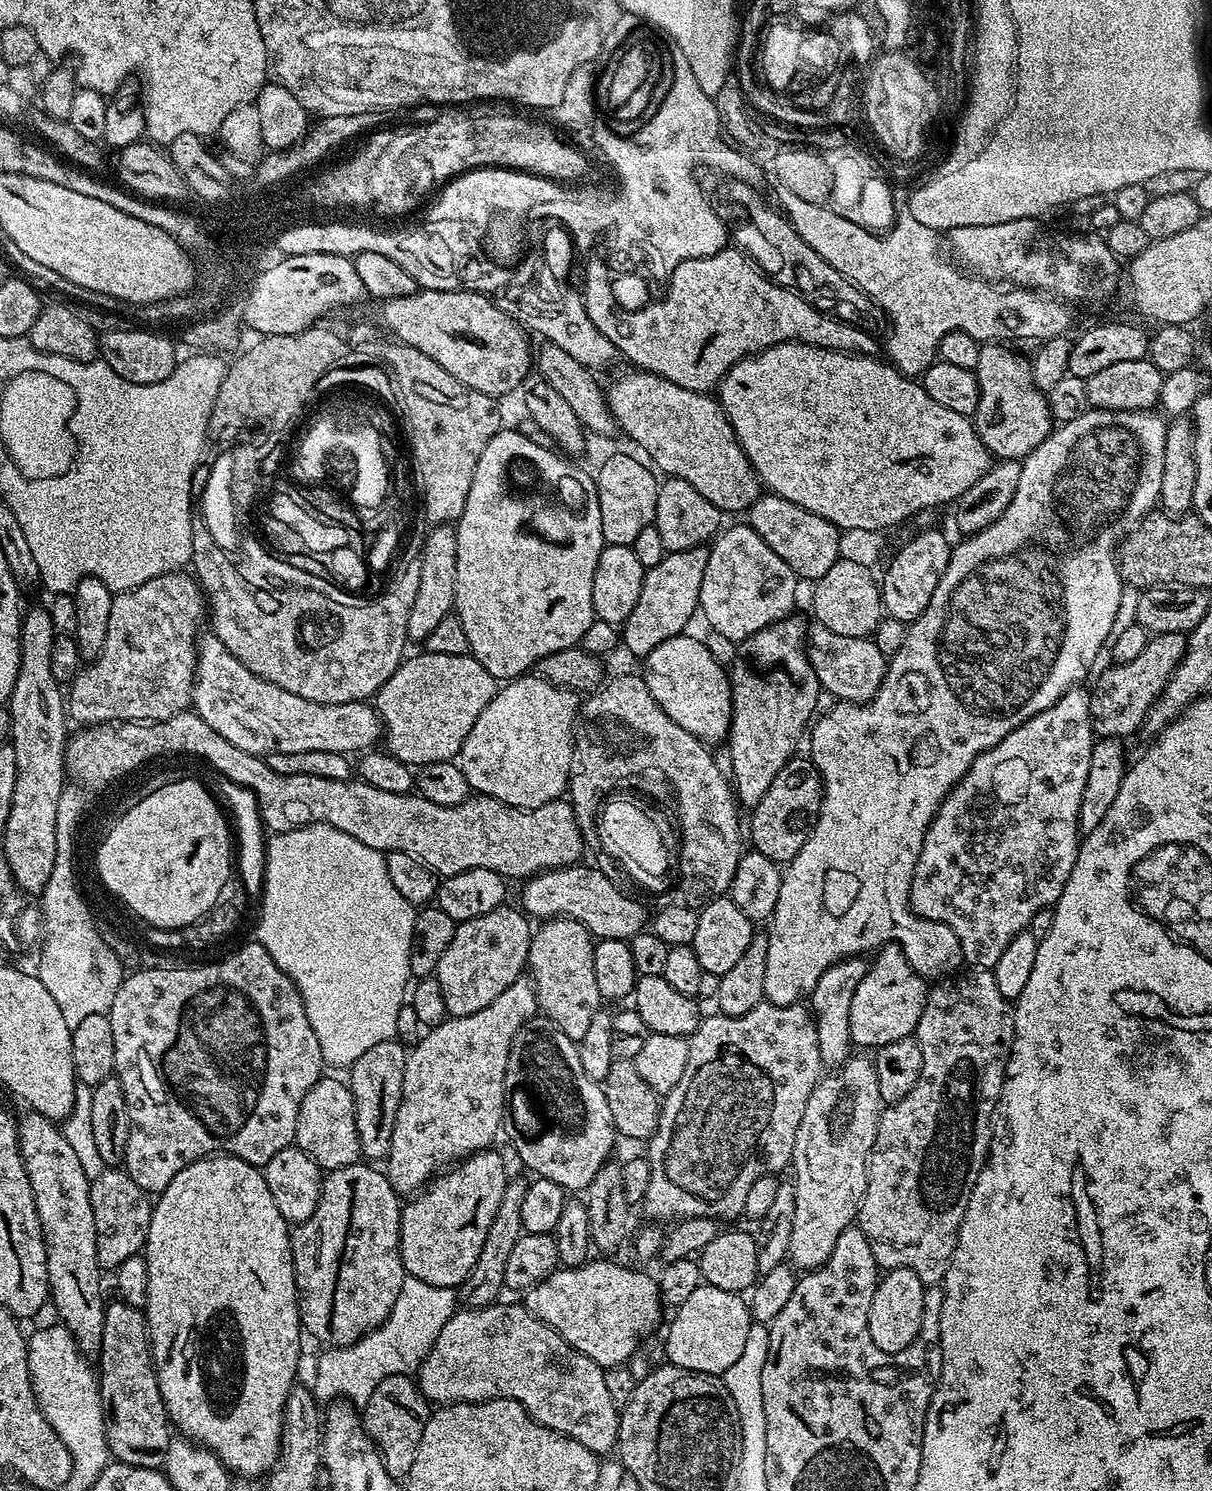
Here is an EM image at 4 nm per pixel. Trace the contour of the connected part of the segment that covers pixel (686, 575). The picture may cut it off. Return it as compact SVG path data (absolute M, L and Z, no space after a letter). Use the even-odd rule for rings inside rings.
M701 546L682 550L681 552L668 552L658 562L658 566L647 569L642 582L642 594L638 594L638 606L630 610L630 618L626 618L622 625L622 644L628 647L639 658L647 658L650 650L670 638L681 635L684 628L692 620L692 615L697 615L700 607L700 591L702 590L702 574L706 574L706 562L708 561L708 548Z

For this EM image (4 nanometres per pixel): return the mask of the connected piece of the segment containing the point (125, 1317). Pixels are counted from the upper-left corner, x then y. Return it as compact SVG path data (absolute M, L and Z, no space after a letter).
M123 1302L105 1307L99 1360L98 1383L100 1399L106 1402L104 1433L109 1453L121 1464L163 1469L174 1432L158 1386L148 1343L148 1322L141 1309Z

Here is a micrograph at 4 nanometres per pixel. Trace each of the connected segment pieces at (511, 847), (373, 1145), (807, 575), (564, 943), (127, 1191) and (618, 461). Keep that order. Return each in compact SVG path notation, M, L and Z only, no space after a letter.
M349 778L344 780L344 786L334 786L334 830L342 830L342 834L350 834L350 838L358 838L358 842L362 842L366 846L370 846L374 850L382 853L390 852L405 852L414 858L418 858L431 868L433 872L439 874L441 877L453 876L459 872L466 870L474 870L481 868L482 870L494 870L498 875L511 878L511 876L520 876L519 878L531 878L537 876L540 872L549 872L555 868L570 868L581 863L580 855L585 855L583 838L580 836L578 822L575 821L575 812L567 799L561 798L559 800L551 800L546 806L538 806L531 810L523 808L512 808L508 804L503 804L497 800L492 800L488 796L481 796L479 794L469 795L468 799L462 801L458 806L438 806L434 802L425 800L419 794L409 794L403 796L402 794L390 794L386 790L378 790L374 786L361 782L356 778Z
M396 1038L378 1042L378 1046L370 1046L370 1050L362 1054L362 1058L358 1058L350 1065L350 1087L356 1103L360 1150L363 1159L368 1162L383 1161L390 1150L390 1138L402 1094L406 1059L406 1048L399 1043L403 1044Z
M761 494L751 506L746 509L747 523L752 525L752 529L790 566L790 570L795 572L801 581L809 580L815 582L834 566L834 562L841 559L842 544L840 548L841 529L837 528L826 518L790 502L786 498L775 494Z
M548 918L543 921L541 928L537 927L532 933L532 941L528 947L527 971L533 988L536 989L536 1002L539 1011L551 1020L574 1041L580 1041L582 1034L590 1026L590 1018L601 1011L602 1001L598 994L598 981L594 979L594 937L591 932L576 920L567 918Z
M108 1166L102 1174L91 1177L88 1197L90 1210L94 1210L96 1253L101 1269L115 1270L122 1266L122 1262L126 1262L126 1258L141 1255L152 1217L153 1201L149 1193L143 1192L127 1172L116 1166Z
M616 450L613 454L606 455L605 462L595 469L598 510L602 510L602 534L605 544L630 546L634 538L638 538L638 533L646 530L646 526L655 521L660 484L658 479L656 480L657 473L643 459L640 460Z

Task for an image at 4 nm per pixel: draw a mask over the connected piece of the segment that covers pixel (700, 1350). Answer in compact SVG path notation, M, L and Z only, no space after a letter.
M701 1283L674 1314L676 1317L668 1328L668 1341L664 1344L668 1351L667 1363L686 1372L709 1372L711 1376L720 1376L742 1355L750 1327L750 1308L743 1295Z

